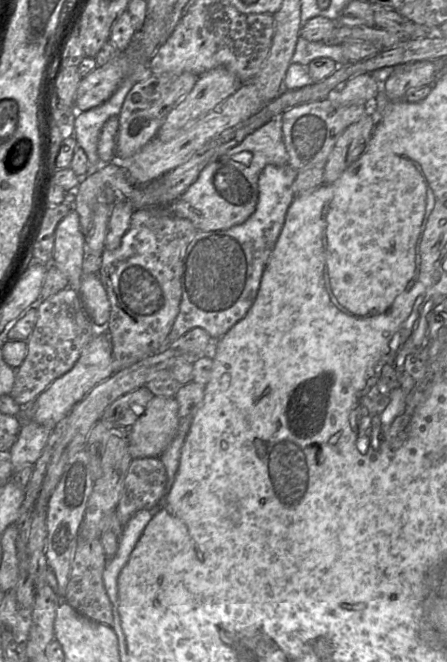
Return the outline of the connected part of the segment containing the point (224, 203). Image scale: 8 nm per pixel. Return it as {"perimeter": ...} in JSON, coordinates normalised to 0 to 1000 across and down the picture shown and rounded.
{"perimeter":[[[631,174],[615,175],[539,216],[470,245],[436,275],[374,313],[391,325],[425,332],[450,349],[503,347],[541,338],[573,316],[579,266],[602,248],[647,249],[647,234],[633,213]]]}

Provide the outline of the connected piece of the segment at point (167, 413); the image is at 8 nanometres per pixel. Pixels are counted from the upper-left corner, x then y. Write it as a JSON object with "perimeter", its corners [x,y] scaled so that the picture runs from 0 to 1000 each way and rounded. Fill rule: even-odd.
{"perimeter":[[[345,598],[286,650],[286,681],[295,693],[356,692],[391,662],[400,633],[391,601]]]}

